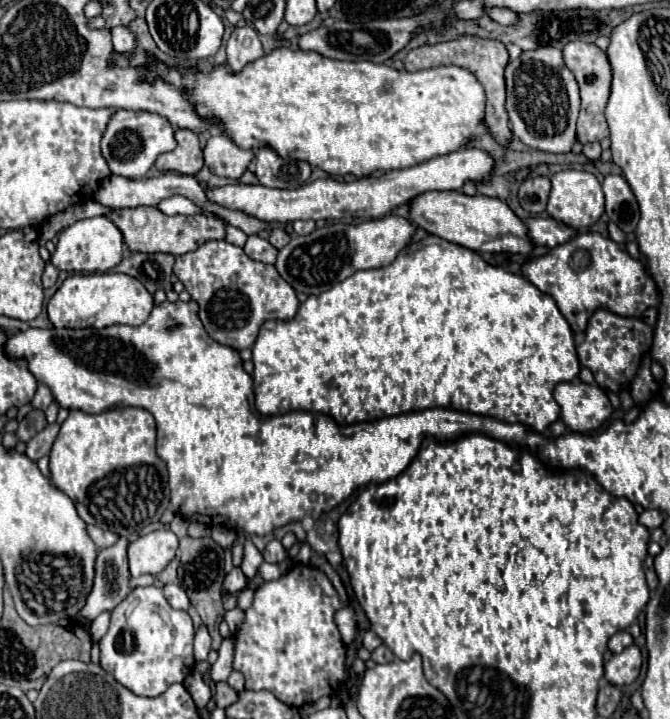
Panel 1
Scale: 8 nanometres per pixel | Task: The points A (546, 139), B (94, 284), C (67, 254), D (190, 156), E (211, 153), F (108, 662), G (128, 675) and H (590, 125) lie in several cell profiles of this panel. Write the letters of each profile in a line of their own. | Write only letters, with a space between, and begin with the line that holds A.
A
B
C
D
E
F G
H

